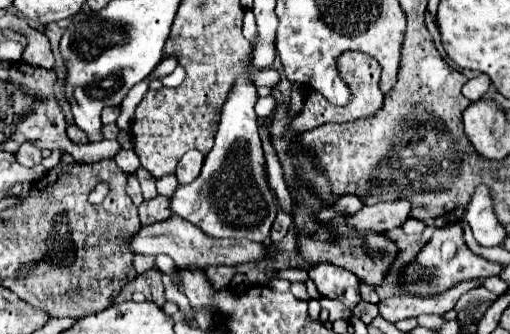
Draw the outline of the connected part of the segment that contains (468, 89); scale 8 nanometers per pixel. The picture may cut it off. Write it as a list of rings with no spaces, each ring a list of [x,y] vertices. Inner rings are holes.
[[[479,74],[475,78],[471,78],[465,86],[463,86],[463,94],[469,98],[469,100],[481,100],[485,96],[485,92],[489,90],[491,86],[491,80],[487,74]]]

